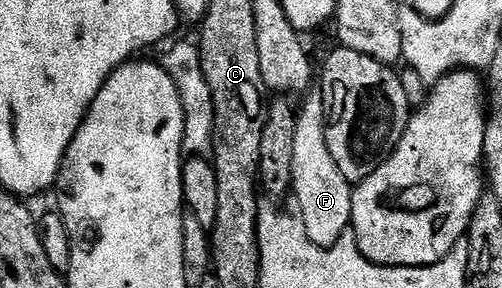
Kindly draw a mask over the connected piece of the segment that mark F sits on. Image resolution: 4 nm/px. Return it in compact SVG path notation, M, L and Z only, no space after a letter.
M319 89L307 91L308 99L304 107L299 107L296 115L296 131L294 132L294 160L292 161L292 189L296 194L296 202L300 205L298 217L303 222L310 240L319 246L332 246L342 236L342 232L352 224L352 191L353 183L338 172L338 164L334 164L334 156L330 156L330 148L326 144L324 131L324 98Z

